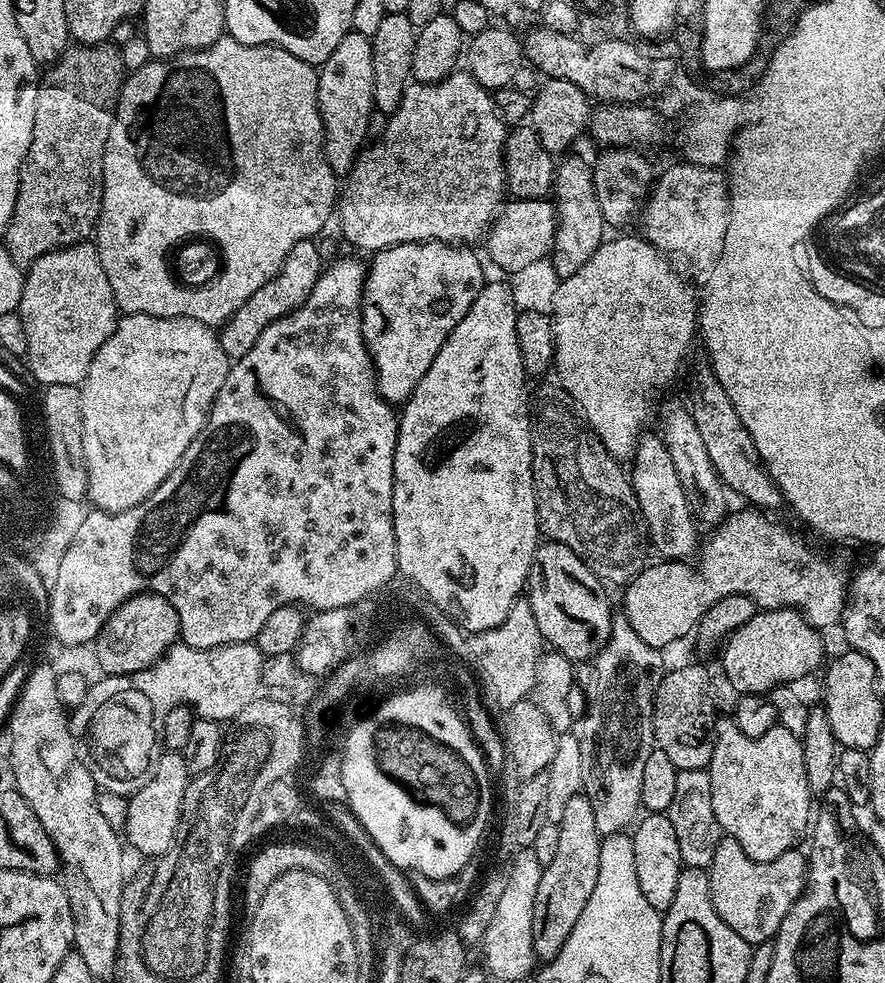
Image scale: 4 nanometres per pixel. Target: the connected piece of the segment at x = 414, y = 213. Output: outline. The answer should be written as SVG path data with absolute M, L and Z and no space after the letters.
M457 70L437 84L409 83L397 112L387 117L388 129L380 136L377 144L369 143L356 165L352 167L342 184L342 191L338 196L338 220L340 216L340 232L356 248L361 248L367 254L375 254L390 246L399 244L414 244L421 240L440 240L443 244L458 244L464 246L475 245L475 240L483 241L497 212L502 207L506 196L506 181L504 178L504 142L506 139L506 125L503 118L496 112L496 101L493 93L483 88L478 81L466 70Z

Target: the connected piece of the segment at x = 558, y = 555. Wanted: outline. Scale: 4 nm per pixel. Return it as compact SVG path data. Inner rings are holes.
M549 539L537 544L528 571L526 599L534 610L534 622L538 622L538 630L549 649L561 652L573 662L591 661L612 633L614 613L603 587L600 577L589 570L570 546Z

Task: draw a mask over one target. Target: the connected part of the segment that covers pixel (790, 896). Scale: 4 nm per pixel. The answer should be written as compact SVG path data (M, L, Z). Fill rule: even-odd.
M721 835L714 846L713 860L707 866L710 898L718 918L750 945L767 944L782 926L782 918L804 891L808 861L803 851L791 848L769 864L750 858L734 838Z

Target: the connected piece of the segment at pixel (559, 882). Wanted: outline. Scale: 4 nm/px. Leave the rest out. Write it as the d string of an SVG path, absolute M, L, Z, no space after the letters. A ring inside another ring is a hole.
M583 794L570 798L558 824L558 850L554 858L543 865L541 872L544 873L536 884L536 893L533 891L530 896L533 952L539 961L547 962L557 956L574 923L578 922L578 914L582 914L586 902L590 902L590 894L598 883L601 839L592 799Z

